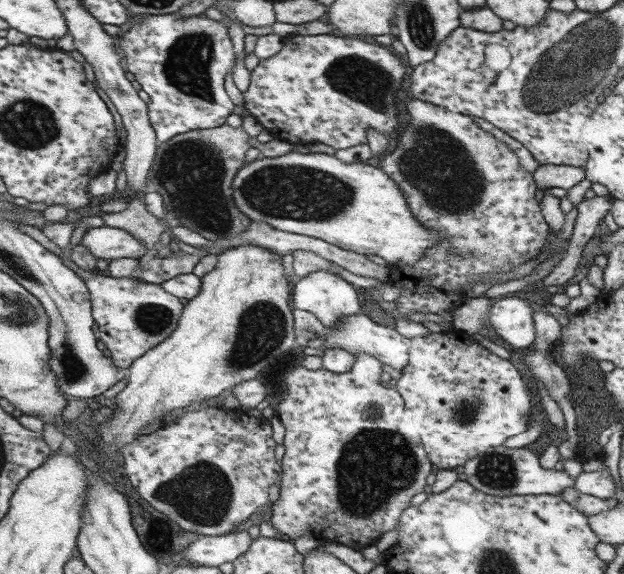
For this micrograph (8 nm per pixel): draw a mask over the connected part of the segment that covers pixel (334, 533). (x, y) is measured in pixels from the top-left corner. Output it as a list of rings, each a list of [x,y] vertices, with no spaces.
[[[356,352],[356,363],[350,372],[344,374],[336,374],[326,369],[309,370],[303,366],[299,366],[285,376],[285,385],[288,386],[290,394],[287,394],[279,406],[277,413],[279,420],[285,427],[285,440],[283,446],[285,448],[284,472],[279,482],[280,495],[277,503],[273,508],[273,516],[271,524],[278,530],[280,537],[294,540],[299,536],[315,536],[325,540],[325,544],[331,541],[333,544],[342,544],[355,550],[364,548],[373,548],[373,545],[381,544],[381,540],[385,540],[385,536],[389,536],[389,532],[397,532],[403,520],[403,513],[409,508],[409,502],[416,494],[423,492],[427,486],[427,476],[433,472],[433,464],[427,456],[427,452],[423,450],[423,444],[419,440],[419,436],[409,428],[409,424],[403,420],[405,416],[404,398],[399,396],[397,390],[387,390],[379,384],[379,376],[381,376],[381,366],[383,364],[377,358],[369,356],[364,352]]]

